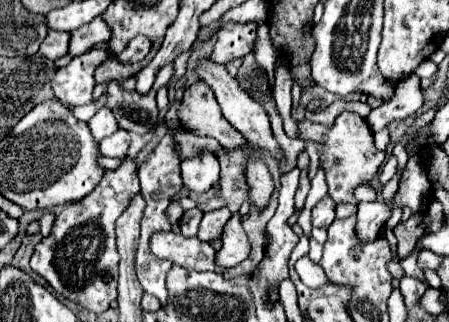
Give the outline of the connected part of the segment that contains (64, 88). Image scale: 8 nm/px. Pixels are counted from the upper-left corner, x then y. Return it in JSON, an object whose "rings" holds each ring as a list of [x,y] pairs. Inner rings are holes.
{"rings":[[[101,46],[73,58],[65,68],[59,68],[55,78],[51,80],[55,98],[65,106],[89,104],[93,86],[95,86],[93,72],[107,56],[109,56],[109,50]]]}

